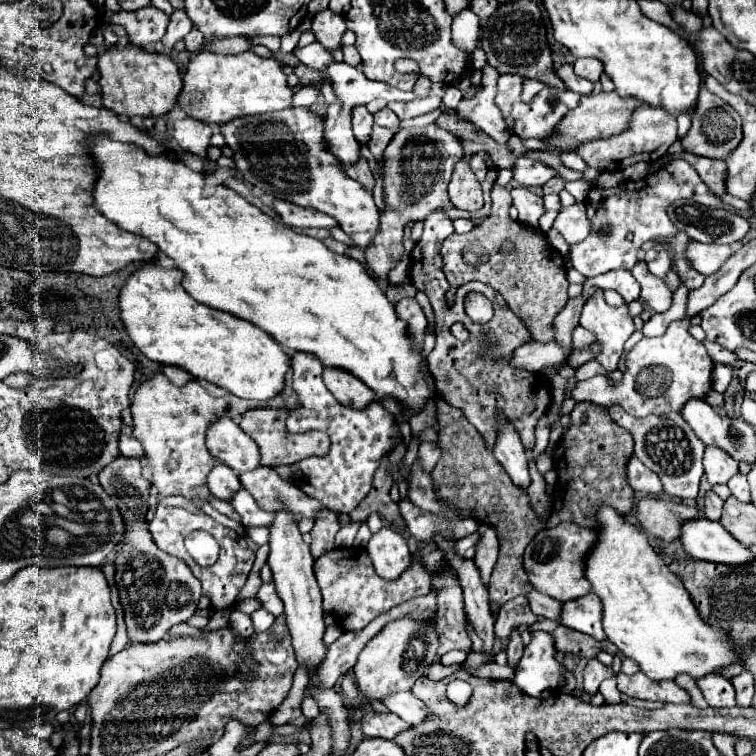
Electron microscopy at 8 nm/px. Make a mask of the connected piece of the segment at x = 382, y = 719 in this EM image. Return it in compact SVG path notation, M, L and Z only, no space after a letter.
M366 712L360 720L360 728L364 736L380 736L386 740L392 740L398 732L406 730L408 724L402 722L396 714L380 714L380 712Z

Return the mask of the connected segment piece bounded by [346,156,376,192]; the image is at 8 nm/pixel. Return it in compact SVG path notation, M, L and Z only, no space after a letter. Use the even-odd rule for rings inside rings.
M362 156L354 166L350 166L348 170L346 170L346 174L350 176L350 178L354 178L356 182L360 182L362 186L366 186L366 190L374 190L374 184L376 184L376 180L374 180L374 176L372 176L372 172L370 172L370 166L368 166L368 160Z

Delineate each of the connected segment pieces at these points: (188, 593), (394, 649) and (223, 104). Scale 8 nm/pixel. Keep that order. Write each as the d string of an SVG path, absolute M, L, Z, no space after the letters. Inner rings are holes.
M120 456L110 466L106 466L102 474L98 474L98 480L100 486L114 498L122 520L126 520L126 536L118 544L118 554L114 560L114 580L124 608L124 622L128 626L130 642L160 642L174 624L186 622L194 614L202 596L200 582L186 562L164 554L150 536L146 522L150 482L140 474L140 460Z
M406 614L406 618L398 618L394 622L388 622L370 642L368 646L362 650L362 654L358 656L358 662L354 666L354 676L356 676L356 684L358 688L366 694L368 700L382 700L386 694L390 692L398 692L398 690L410 690L412 684L418 680L414 674L408 674L404 670L404 662L406 662L406 650L410 646L410 638L420 638L427 644L424 654L424 662L433 663L439 647L439 635L434 630L434 622L414 622L414 618L410 618Z
M200 52L188 64L184 88L178 94L178 106L190 116L206 124L226 124L234 118L254 116L290 106L292 90L286 84L282 68L272 58L260 58L254 52L236 56Z

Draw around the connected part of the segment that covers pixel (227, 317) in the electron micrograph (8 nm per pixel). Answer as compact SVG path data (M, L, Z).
M154 262L144 264L142 268L134 270L128 276L126 284L120 290L118 306L120 306L120 318L124 322L130 340L146 358L160 364L180 366L188 370L192 376L218 384L238 398L268 400L284 390L286 372L290 368L290 358L284 354L284 350L258 326L240 320L228 312L214 310L210 306L202 306L200 302L194 302L194 298L190 298L190 294L184 290L182 274L178 270L166 270Z

